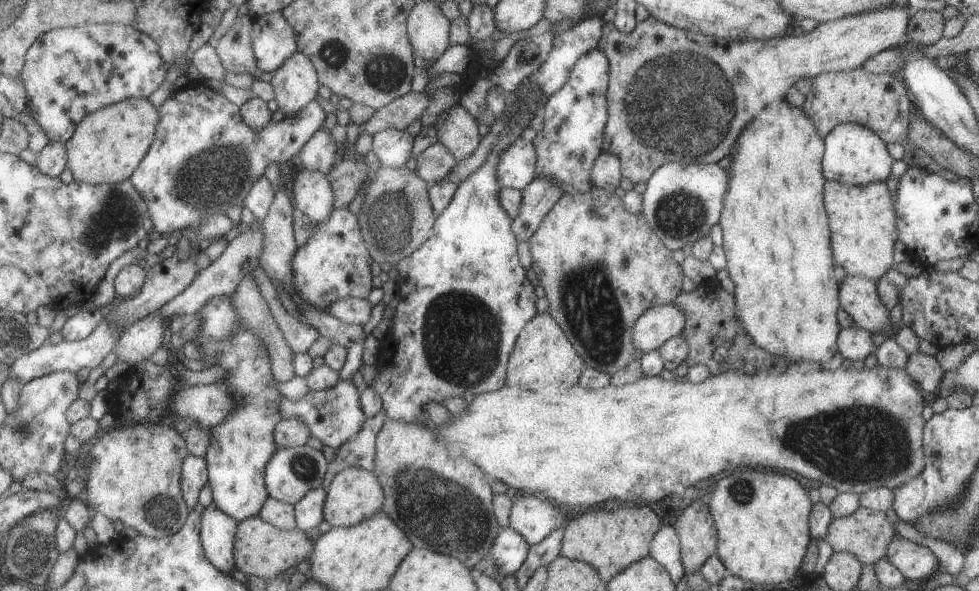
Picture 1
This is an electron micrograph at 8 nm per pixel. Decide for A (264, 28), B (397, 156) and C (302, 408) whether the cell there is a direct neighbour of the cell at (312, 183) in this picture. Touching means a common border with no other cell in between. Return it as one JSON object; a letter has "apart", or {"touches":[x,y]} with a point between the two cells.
{"A":"apart","B":"apart","C":"apart"}

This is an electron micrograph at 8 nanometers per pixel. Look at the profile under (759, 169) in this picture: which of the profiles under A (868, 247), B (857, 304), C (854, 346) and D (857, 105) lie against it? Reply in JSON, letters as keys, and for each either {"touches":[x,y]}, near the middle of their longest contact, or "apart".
{"A":{"touches":[827,223]},"B":{"touches":[837,295]},"C":{"touches":[836,338]},"D":{"touches":[811,122]}}

